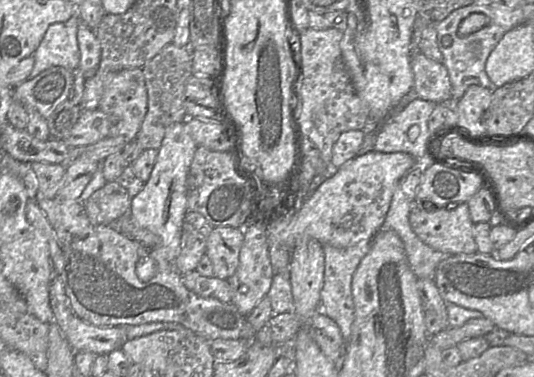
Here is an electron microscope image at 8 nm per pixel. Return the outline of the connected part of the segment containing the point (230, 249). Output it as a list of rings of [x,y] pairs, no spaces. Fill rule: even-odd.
[[[213,227],[206,242],[206,254],[213,265],[214,277],[230,278],[239,264],[244,228]]]

